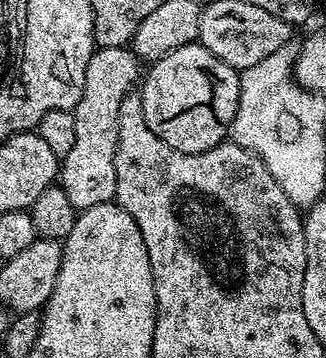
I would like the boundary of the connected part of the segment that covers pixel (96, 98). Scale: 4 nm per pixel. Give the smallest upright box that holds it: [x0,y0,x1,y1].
[58,46,141,212]

